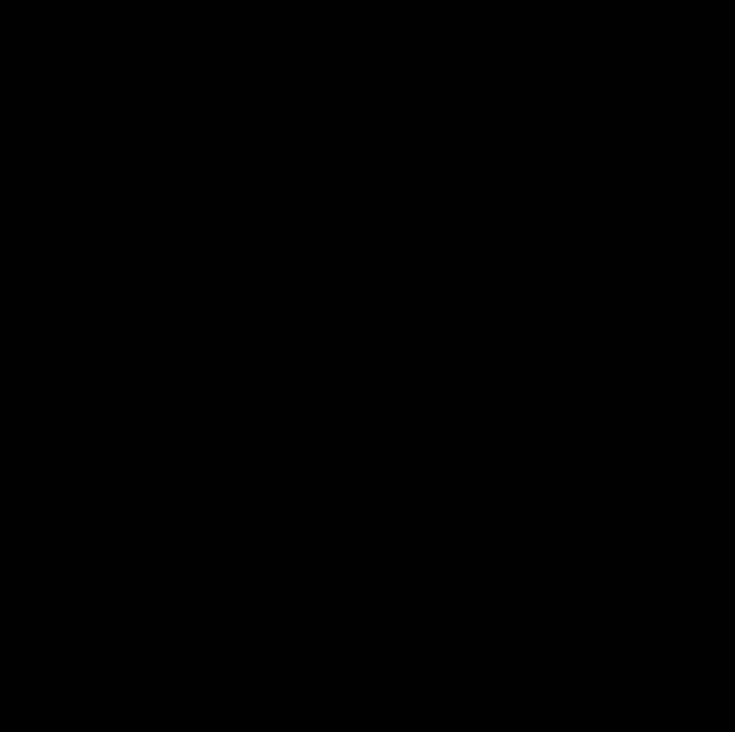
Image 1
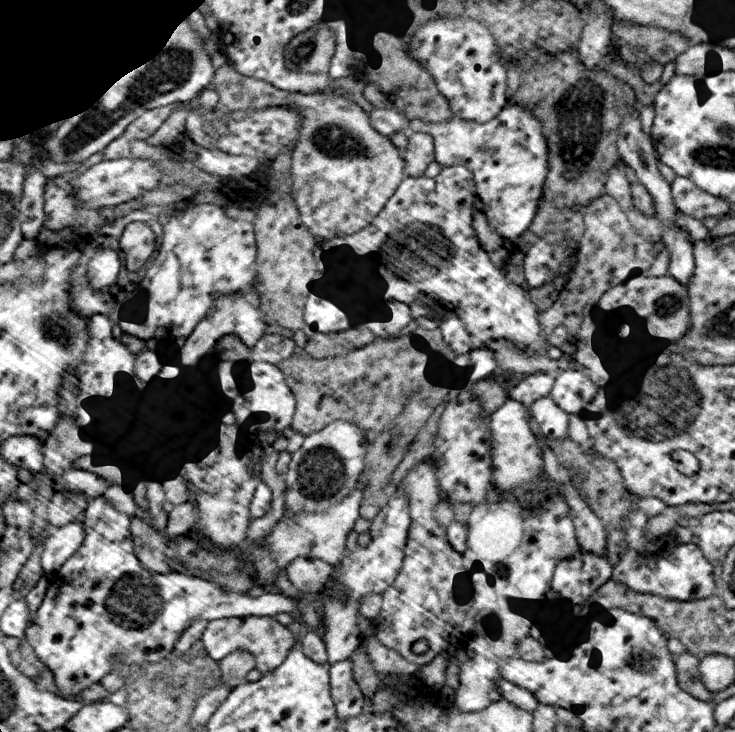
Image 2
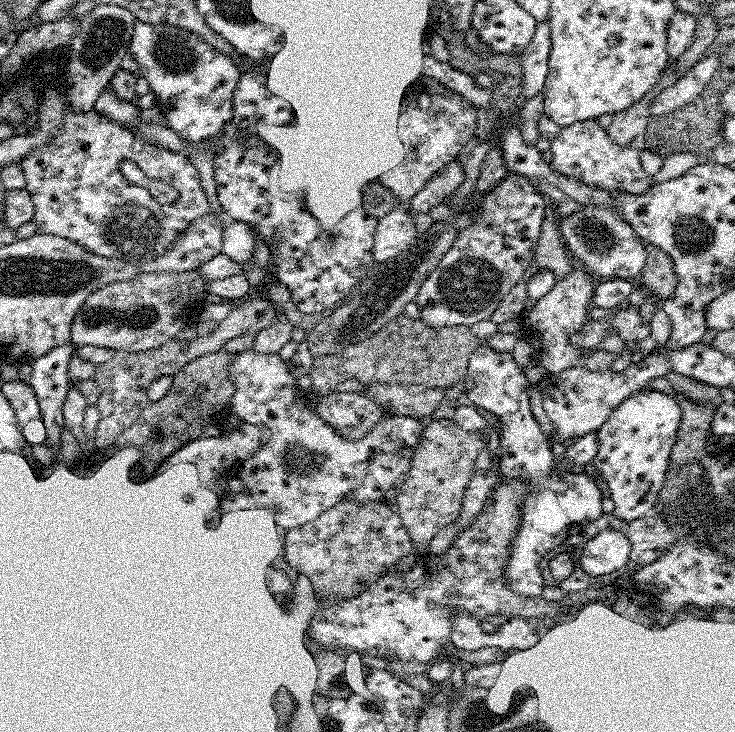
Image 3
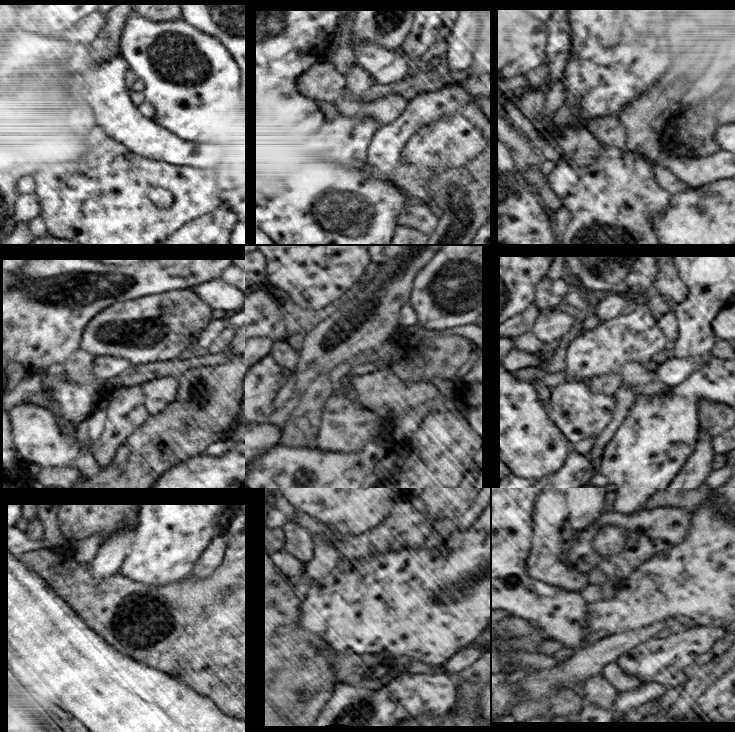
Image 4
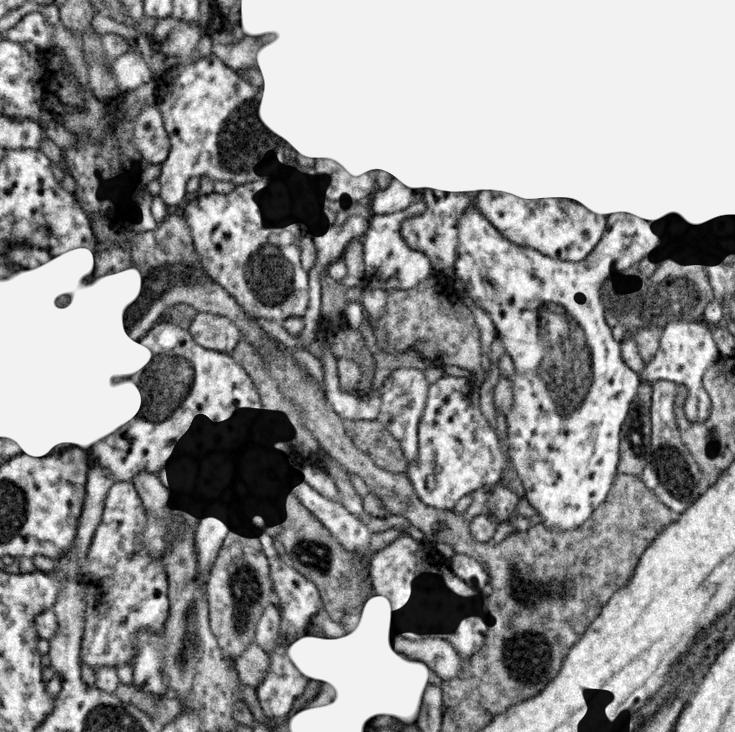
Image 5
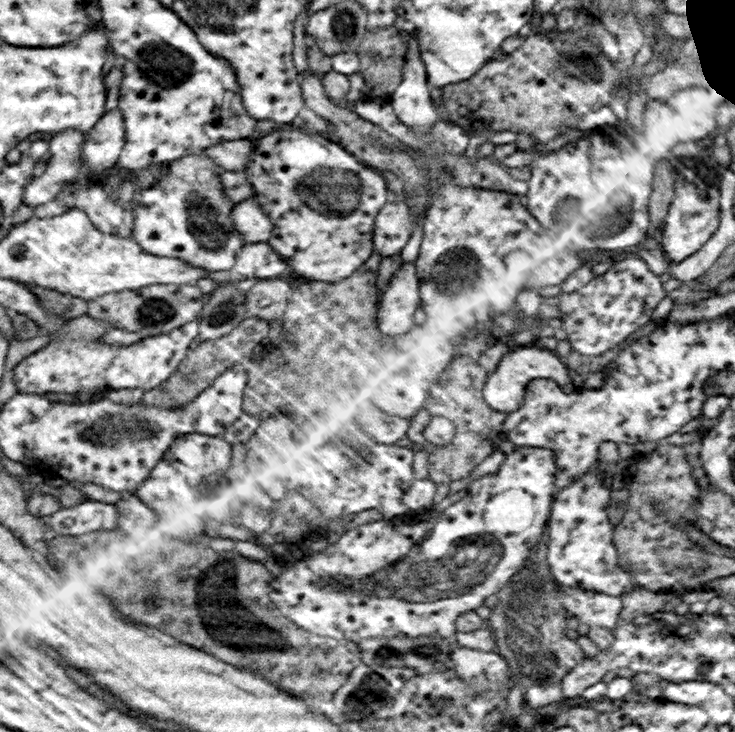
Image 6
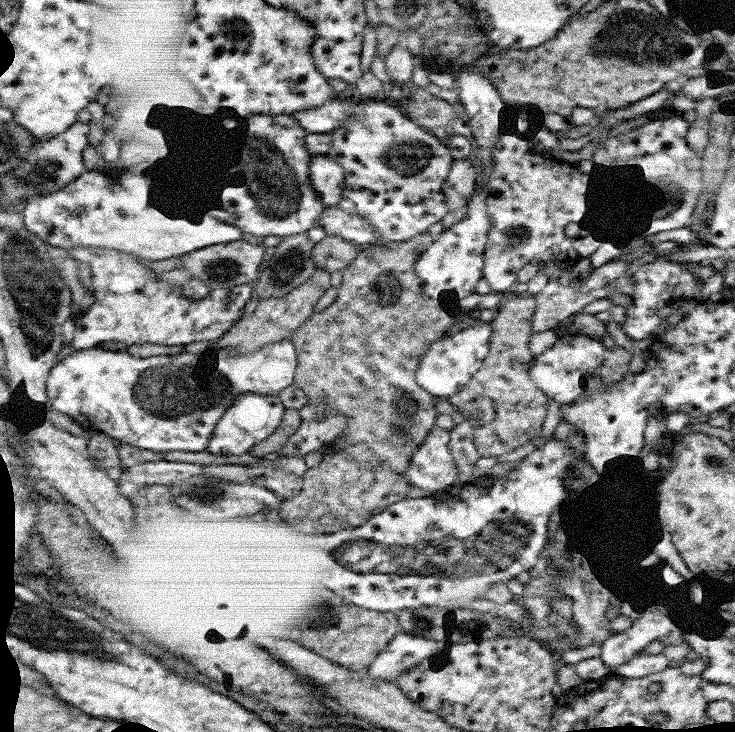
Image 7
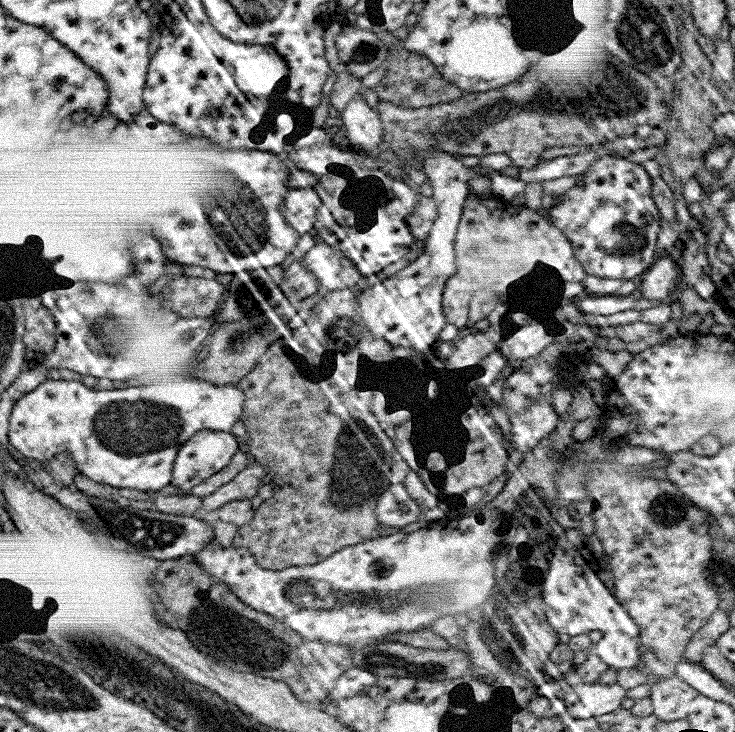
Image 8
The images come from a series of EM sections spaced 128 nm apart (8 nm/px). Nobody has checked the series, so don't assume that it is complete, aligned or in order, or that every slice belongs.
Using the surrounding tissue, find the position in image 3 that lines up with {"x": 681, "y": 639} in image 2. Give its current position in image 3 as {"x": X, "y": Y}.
{"x": 193, "y": 1}

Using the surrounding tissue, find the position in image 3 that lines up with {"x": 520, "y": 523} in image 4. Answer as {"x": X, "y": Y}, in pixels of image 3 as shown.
{"x": 518, "y": 534}

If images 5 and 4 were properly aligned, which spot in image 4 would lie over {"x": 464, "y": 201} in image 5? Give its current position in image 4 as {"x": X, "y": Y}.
{"x": 582, "y": 476}

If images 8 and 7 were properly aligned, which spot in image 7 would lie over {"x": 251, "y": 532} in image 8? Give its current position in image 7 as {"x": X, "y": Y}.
{"x": 300, "y": 493}

